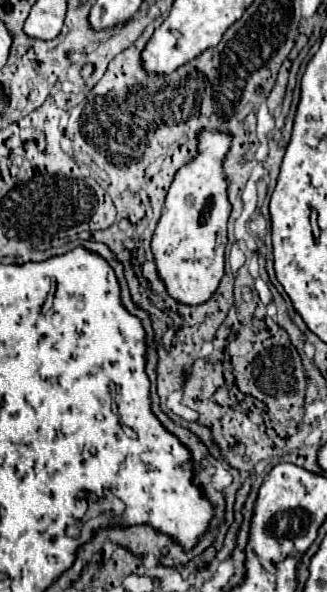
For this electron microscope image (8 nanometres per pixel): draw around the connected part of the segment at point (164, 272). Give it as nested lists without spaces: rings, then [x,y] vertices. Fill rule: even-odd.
[[[202,130],[200,152],[194,162],[178,170],[150,242],[158,278],[166,286],[166,292],[184,306],[196,306],[210,300],[224,276],[226,222],[230,216],[230,202],[226,196],[222,160],[228,152],[228,146],[228,134],[212,134]]]

